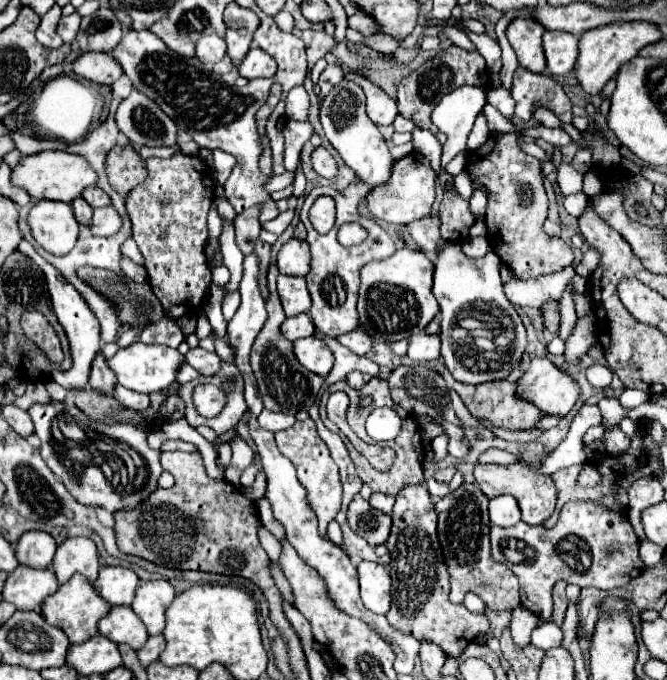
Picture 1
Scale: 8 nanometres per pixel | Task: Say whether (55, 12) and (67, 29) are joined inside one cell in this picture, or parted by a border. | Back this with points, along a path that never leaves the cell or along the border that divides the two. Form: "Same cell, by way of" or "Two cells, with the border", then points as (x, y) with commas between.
Two cells, with the border (62, 15), (61, 19), (59, 20), (59, 23), (57, 24), (56, 31), (57, 34), (63, 39), (64, 43)

